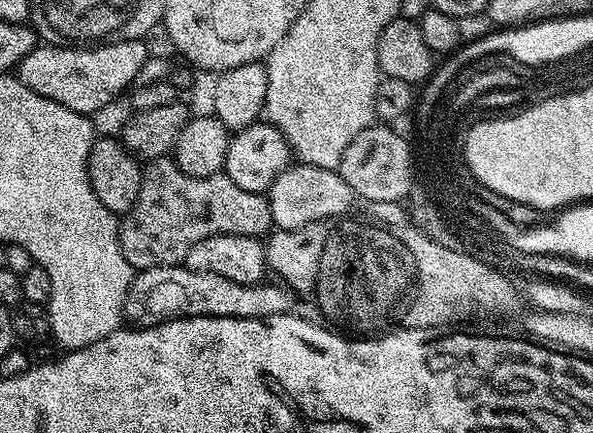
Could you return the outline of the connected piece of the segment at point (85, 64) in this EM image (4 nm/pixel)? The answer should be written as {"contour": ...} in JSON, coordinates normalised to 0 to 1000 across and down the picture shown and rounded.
{"contour":[[[241,90],[159,109],[66,99],[49,127],[42,127],[42,136],[35,136],[29,176],[49,210],[62,210],[62,219],[76,219],[76,229],[116,247],[116,256],[162,266],[228,196],[231,164],[238,164],[251,129],[248,99]]]}

